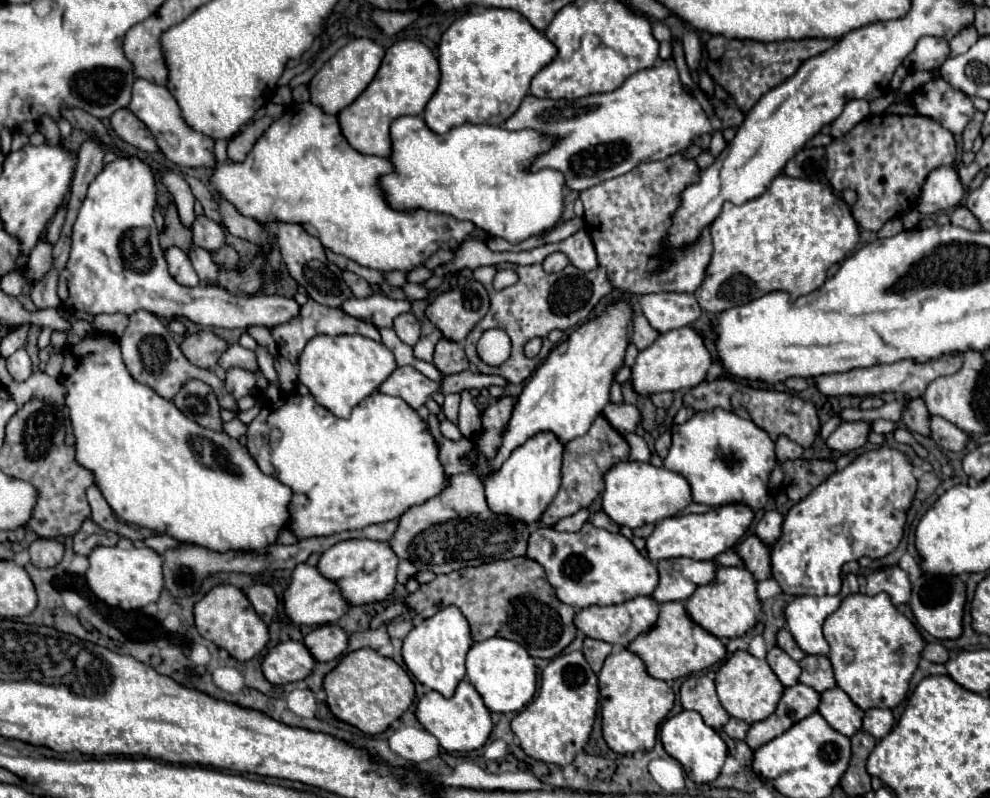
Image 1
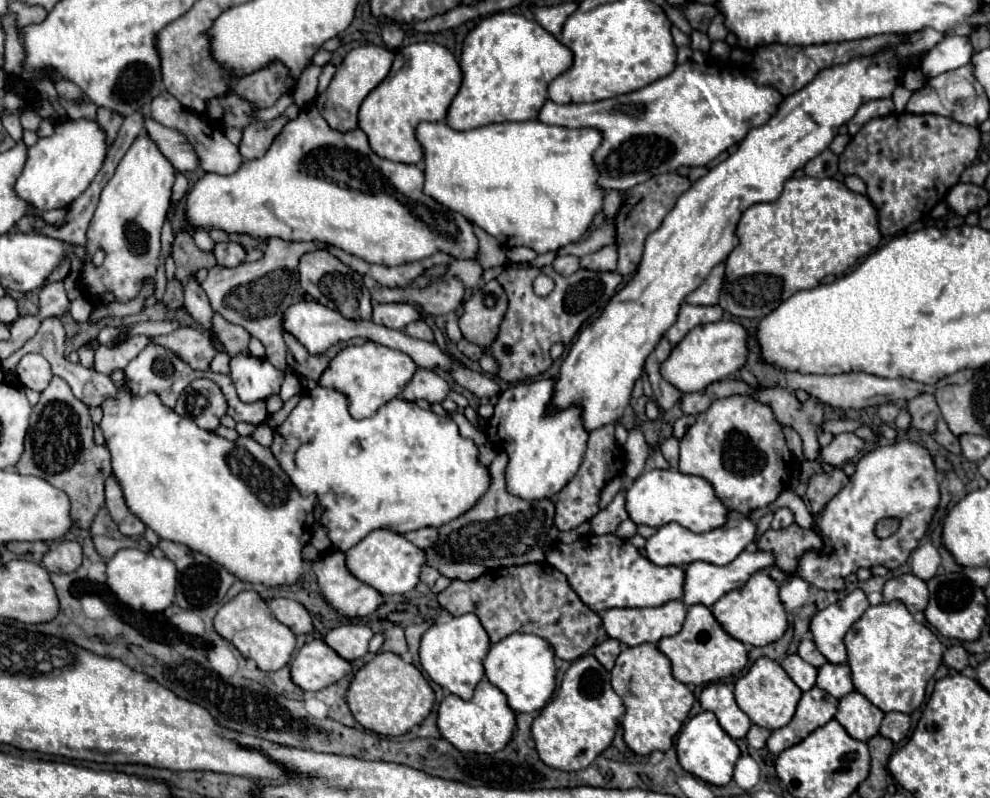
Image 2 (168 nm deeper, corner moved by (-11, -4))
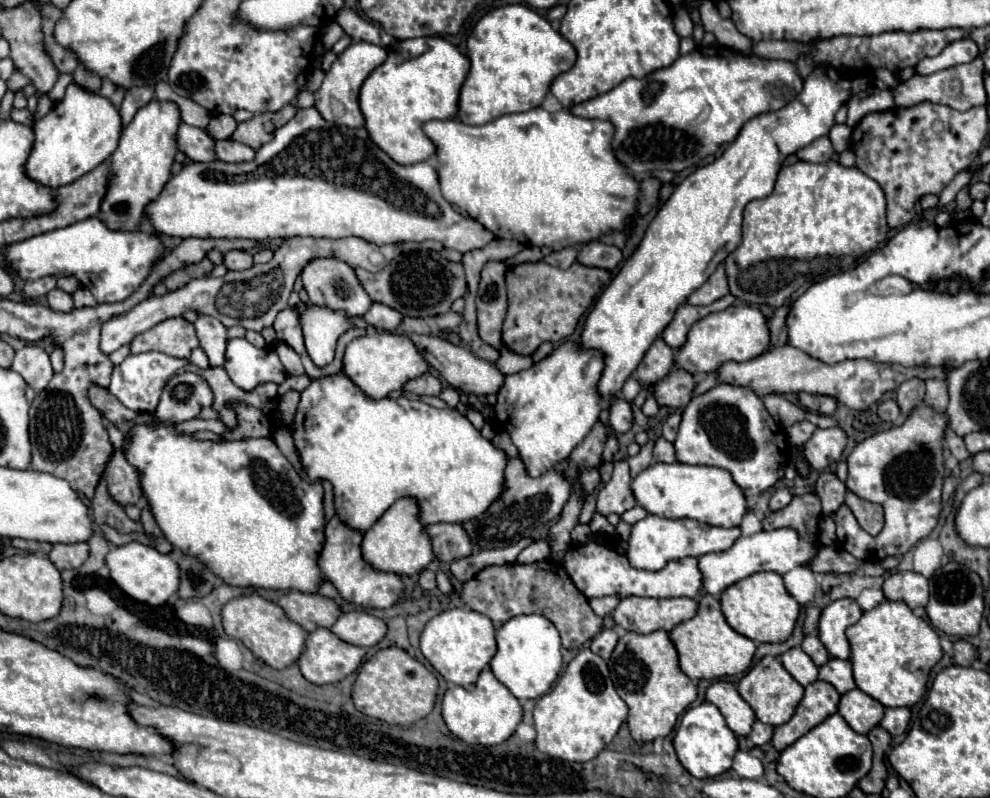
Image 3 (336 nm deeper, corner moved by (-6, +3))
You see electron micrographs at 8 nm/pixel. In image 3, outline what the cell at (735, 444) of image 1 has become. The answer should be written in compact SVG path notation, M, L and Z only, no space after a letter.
M716 384L712 390L708 390L702 396L694 396L690 404L686 406L682 414L682 422L678 428L678 436L674 440L676 448L676 460L686 464L686 462L696 462L704 466L718 466L724 468L732 474L732 480L740 486L746 498L758 496L772 488L778 480L784 478L784 466L786 464L786 454L778 448L778 436L780 426L774 422L774 418L768 414L764 408L760 396L748 388L748 386L732 386L732 384Z

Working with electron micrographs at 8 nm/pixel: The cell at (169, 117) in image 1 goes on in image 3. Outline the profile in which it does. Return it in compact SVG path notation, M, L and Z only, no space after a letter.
M214 140L216 160L220 162L248 162L254 158L254 150L234 140Z

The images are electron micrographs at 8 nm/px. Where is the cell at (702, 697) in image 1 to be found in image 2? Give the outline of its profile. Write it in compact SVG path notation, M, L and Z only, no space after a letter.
M711 683L703 689L701 707L705 711L713 711L721 723L721 727L733 737L743 739L751 727L751 719L739 709L733 691L725 683Z

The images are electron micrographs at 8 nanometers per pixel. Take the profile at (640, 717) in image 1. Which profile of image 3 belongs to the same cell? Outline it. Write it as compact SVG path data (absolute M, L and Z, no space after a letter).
M658 630L646 636L636 632L624 632L612 652L612 658L608 660L608 666L618 696L628 704L626 722L636 742L666 738L672 732L678 714L696 700L696 686L678 668L678 654L668 640L668 632Z

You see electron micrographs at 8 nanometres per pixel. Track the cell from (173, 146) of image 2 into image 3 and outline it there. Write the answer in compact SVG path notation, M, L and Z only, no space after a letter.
M180 124L178 134L176 134L178 150L184 152L194 162L210 162L210 160L214 160L212 142L214 140L208 136L206 130L190 126L190 124Z

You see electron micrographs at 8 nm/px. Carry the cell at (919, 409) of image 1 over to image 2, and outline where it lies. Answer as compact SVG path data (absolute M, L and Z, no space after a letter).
M939 419L939 423L937 423L935 441L937 441L939 445L943 445L943 447L945 447L949 453L955 453L955 455L959 455L959 453L961 453L959 437L955 437L955 435L949 431L949 427L947 427L947 423L945 423L943 419Z

